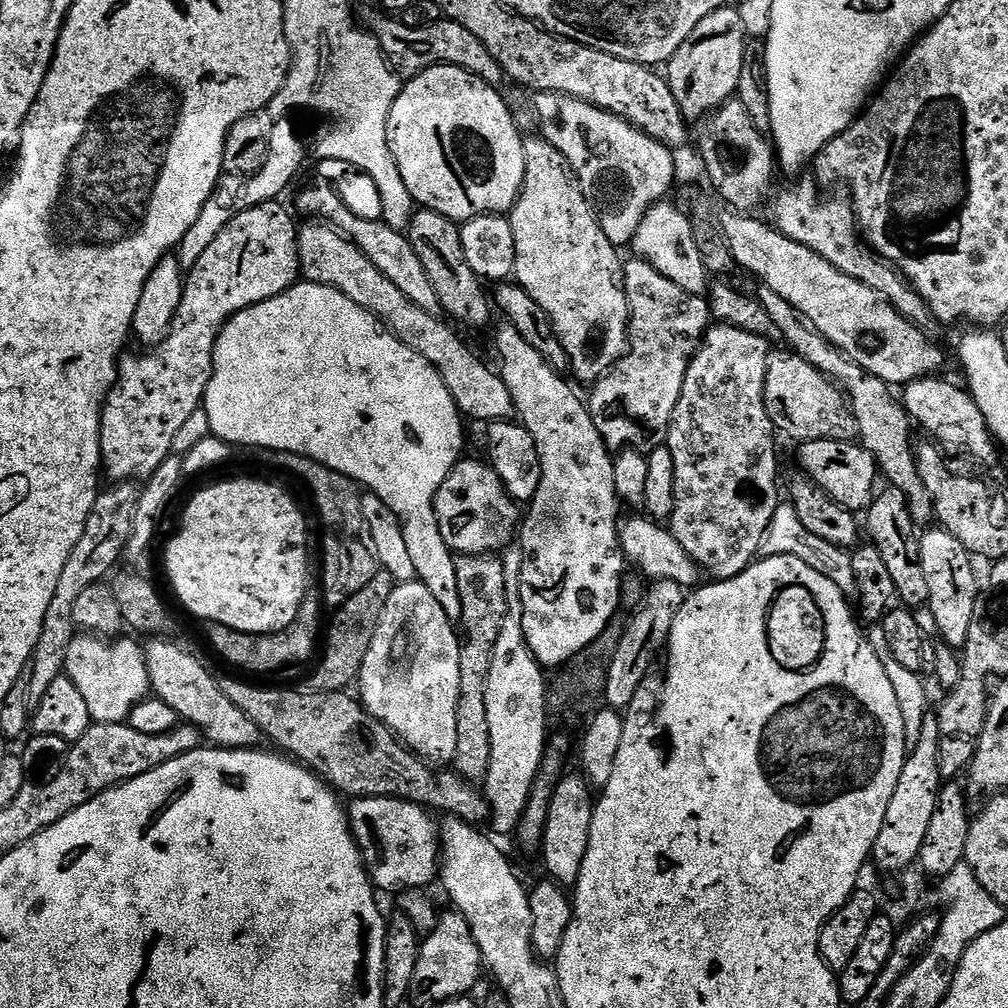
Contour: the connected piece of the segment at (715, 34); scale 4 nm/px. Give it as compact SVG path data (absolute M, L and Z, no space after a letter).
M739 7L718 8L694 26L690 38L686 38L686 42L682 42L678 51L668 59L668 85L689 121L699 121L737 95L736 87L744 72L744 43L746 37Z

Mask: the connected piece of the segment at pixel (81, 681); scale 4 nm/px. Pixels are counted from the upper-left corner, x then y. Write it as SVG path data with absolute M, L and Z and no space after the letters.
M76 634L73 635L64 672L68 679L78 686L78 694L82 694L82 699L86 701L86 710L90 710L93 721L97 724L123 724L127 721L128 715L132 713L135 704L149 695L152 683L146 670L144 661L144 649L132 640L99 640L96 634Z

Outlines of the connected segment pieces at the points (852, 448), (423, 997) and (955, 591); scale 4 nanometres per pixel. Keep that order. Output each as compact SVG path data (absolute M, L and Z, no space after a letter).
M806 440L799 448L800 468L804 471L801 473L814 481L823 492L830 494L834 502L853 514L863 513L869 507L878 488L878 465L865 448L852 440Z
M455 910L437 919L432 932L427 933L420 941L418 966L414 968L411 980L409 999L417 1006L434 1006L438 1001L452 1000L454 997L471 993L480 972L482 961L480 951L472 937L472 931L463 916Z
M929 527L919 533L918 539L922 576L926 578L929 591L927 611L932 611L932 620L940 631L939 639L952 648L963 649L970 634L970 621L974 619L974 606L978 595L976 572L971 564L973 561L969 552L962 546L962 542L958 542L958 538L950 535L945 528Z

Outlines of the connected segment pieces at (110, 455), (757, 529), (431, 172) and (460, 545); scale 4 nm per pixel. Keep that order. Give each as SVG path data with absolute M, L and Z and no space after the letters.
M269 202L267 204L255 204L253 208L245 208L237 211L232 221L209 242L204 248L204 253L196 260L196 265L192 268L192 273L187 273L184 282L184 293L182 294L182 302L178 306L178 310L172 319L172 325L168 330L168 337L161 341L160 344L155 345L151 349L149 356L128 356L125 355L118 364L118 383L114 390L107 393L106 399L103 401L100 410L100 458L102 461L102 468L105 473L108 472L116 480L132 480L135 476L142 476L142 478L149 478L155 474L162 462L167 459L173 451L172 443L176 440L176 435L183 430L188 424L188 419L191 418L195 412L199 413L202 408L202 401L204 399L204 392L208 389L208 383L212 377L212 355L216 349L216 339L220 337L220 330L236 315L241 312L243 308L252 308L256 304L266 302L275 296L281 296L282 293L291 288L293 284L297 283L300 276L300 263L298 262L298 254L296 253L296 234L298 231L297 221L292 221L293 213L280 205L280 202Z
M713 323L705 332L700 341L700 349L696 356L688 364L688 369L682 382L682 394L678 398L678 406L674 406L672 421L668 423L666 433L666 447L670 452L670 458L674 462L674 494L672 498L672 515L670 517L670 531L672 537L678 542L678 546L686 552L692 561L697 564L709 577L716 580L728 580L731 576L737 576L739 572L745 572L749 564L757 559L760 552L760 544L768 532L770 522L774 518L777 508L781 507L780 492L776 489L776 440L770 418L766 414L764 406L764 378L766 366L770 355L770 344L767 339L758 334L750 334L746 330L738 330L729 324Z
M436 64L432 68L427 68L424 72L411 77L401 87L396 100L388 109L386 138L390 146L392 162L398 166L398 174L402 174L402 182L406 182L406 190L420 208L429 208L446 218L463 222L475 216L507 213L520 199L520 184L524 181L524 140L516 130L516 120L512 117L507 102L496 92L499 91L493 85L482 82L477 76L472 76L465 68L455 68L452 64Z
M461 458L436 492L434 505L437 528L453 553L486 556L499 553L499 548L506 547L511 540L513 543L518 528L518 504L487 463Z

